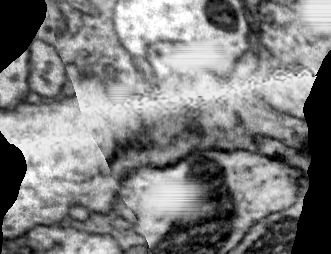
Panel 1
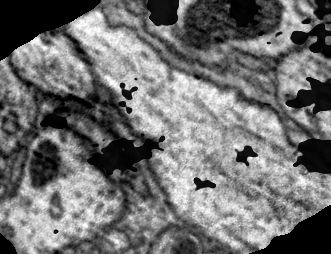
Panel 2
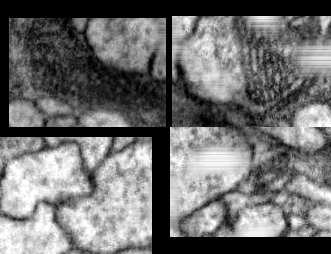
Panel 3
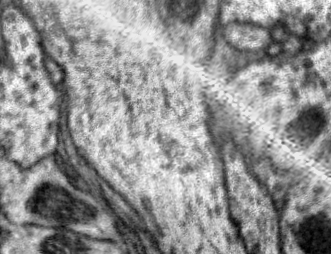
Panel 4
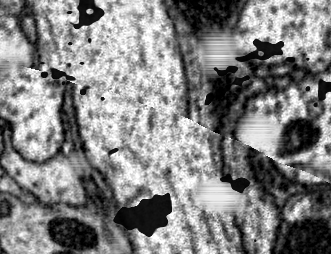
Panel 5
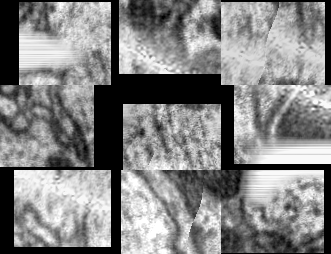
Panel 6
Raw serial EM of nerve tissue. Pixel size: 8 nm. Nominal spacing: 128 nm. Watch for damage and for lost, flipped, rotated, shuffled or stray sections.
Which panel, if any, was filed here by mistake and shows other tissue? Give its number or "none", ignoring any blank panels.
3

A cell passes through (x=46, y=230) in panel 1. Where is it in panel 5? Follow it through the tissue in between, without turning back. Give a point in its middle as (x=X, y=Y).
(x=28, y=92)

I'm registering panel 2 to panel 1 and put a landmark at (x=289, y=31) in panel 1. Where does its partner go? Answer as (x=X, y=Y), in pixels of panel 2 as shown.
(x=8, y=93)

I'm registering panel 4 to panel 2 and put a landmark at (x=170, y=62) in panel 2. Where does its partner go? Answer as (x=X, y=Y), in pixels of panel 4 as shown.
(x=145, y=193)

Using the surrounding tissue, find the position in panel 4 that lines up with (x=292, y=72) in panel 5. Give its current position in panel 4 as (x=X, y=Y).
(x=294, y=46)

